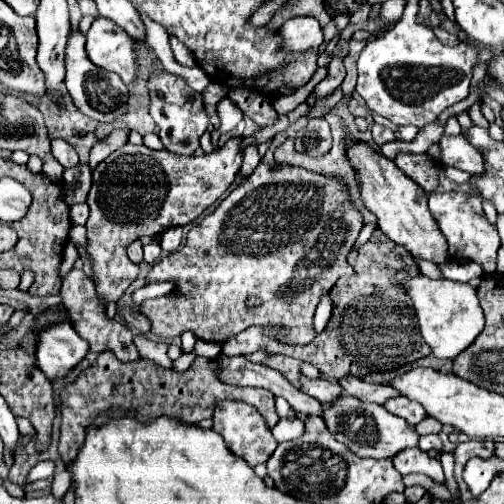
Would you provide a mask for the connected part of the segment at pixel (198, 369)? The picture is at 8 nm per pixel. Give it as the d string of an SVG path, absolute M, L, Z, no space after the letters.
M112 350L102 352L92 366L86 368L72 384L62 390L60 398L60 412L62 412L62 426L60 426L60 442L58 452L64 462L70 462L78 446L84 442L84 428L90 424L102 424L98 420L106 410L132 410L140 414L140 420L150 420L154 416L166 414L178 418L188 424L196 424L204 418L212 418L214 408L222 400L242 400L252 404L260 412L266 424L272 429L280 420L275 410L275 396L262 388L240 388L224 384L216 376L218 362L198 356L194 364L186 372L176 372L170 368L162 368L152 360L138 358L136 362L120 362Z

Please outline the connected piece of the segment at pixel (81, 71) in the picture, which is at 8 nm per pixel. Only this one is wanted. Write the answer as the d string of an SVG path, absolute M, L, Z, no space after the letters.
M80 32L70 34L70 42L66 46L66 88L68 88L74 104L88 118L92 118L96 122L114 122L116 118L120 118L126 112L128 90L118 74L106 72L106 70L94 66L86 58L84 42L86 42L86 38Z

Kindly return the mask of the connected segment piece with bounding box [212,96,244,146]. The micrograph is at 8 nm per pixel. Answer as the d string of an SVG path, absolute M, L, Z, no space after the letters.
M224 96L222 100L218 100L218 104L216 104L216 114L218 114L220 126L212 132L212 142L214 142L214 146L216 146L218 138L220 138L220 134L234 130L234 128L238 126L238 122L242 120L242 116L244 116L242 110L240 110L240 106L238 106L236 102L232 102L228 96Z

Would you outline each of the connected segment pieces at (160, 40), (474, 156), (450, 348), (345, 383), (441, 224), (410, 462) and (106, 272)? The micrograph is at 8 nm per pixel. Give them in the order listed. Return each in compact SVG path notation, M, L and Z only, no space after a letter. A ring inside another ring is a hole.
M140 12L140 18L142 18L142 22L144 22L144 26L146 26L146 44L150 46L150 48L154 48L154 52L158 52L158 50L162 50L164 46L170 46L170 36L168 36L168 32L160 26L160 24L156 24L156 22L152 22L146 14L142 14Z
M442 136L440 160L442 166L454 166L468 174L482 174L482 156L474 150L464 136Z
M394 270L394 280L398 280L400 286L406 290L406 294L410 296L420 322L422 338L432 348L432 354L436 358L442 360L456 358L482 332L484 314L478 304L476 290L470 284L448 280L448 278L434 280L420 272L416 276L410 276L408 270Z
M346 376L346 378L338 380L338 382L340 382L340 386L346 390L348 396L354 396L354 398L358 398L358 400L362 400L362 402L382 404L386 398L398 396L398 392L396 392L396 390L390 390L390 386L368 384L368 382L364 382L364 380L360 380L360 378L354 378L354 376L352 376L352 378Z
M432 192L428 200L428 208L432 218L436 220L440 232L448 240L448 254L454 260L472 260L482 264L484 272L496 270L496 252L500 248L498 232L492 224L488 224L482 212L482 198L478 194L462 194L462 192Z
M410 448L410 450L402 450L402 454L394 456L394 468L402 474L425 474L434 482L444 482L444 474L442 474L442 465L440 460L430 458L426 452L422 452L420 448Z
M242 136L230 138L224 146L212 150L210 154L202 156L178 156L170 154L168 150L150 150L146 146L134 146L126 144L118 150L114 150L106 160L102 160L94 170L92 170L92 188L88 194L88 206L90 206L90 218L86 222L88 228L88 254L92 258L92 278L96 278L96 292L102 304L108 300L116 302L128 286L136 280L138 276L138 264L128 260L126 248L140 236L154 236L162 234L166 228L172 226L186 226L192 224L206 208L210 208L234 182L234 176L240 170L240 162L244 158L240 144Z

